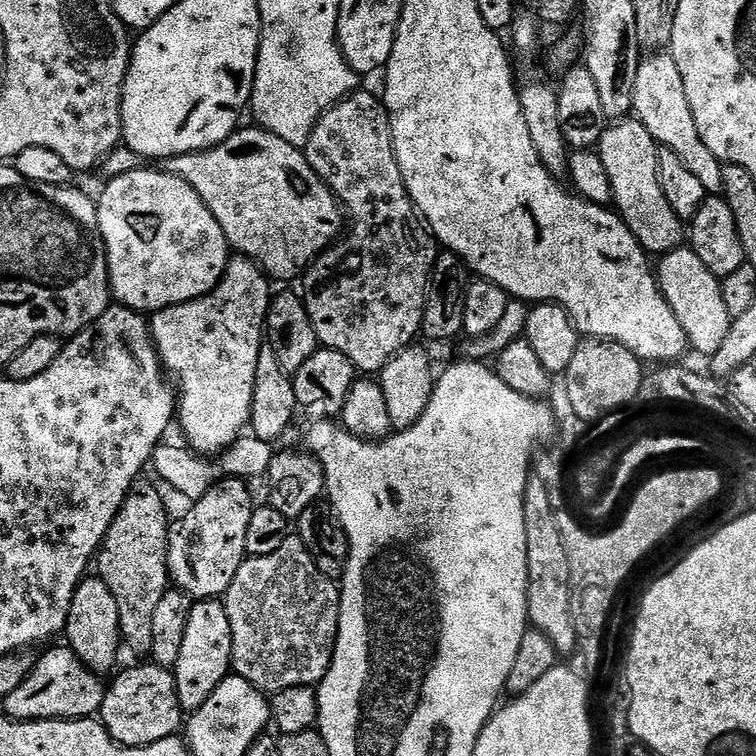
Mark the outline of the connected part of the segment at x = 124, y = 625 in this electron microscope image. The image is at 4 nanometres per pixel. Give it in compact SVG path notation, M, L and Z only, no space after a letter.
M147 478L133 484L122 502L114 522L109 526L94 564L100 567L99 579L110 586L114 602L118 602L120 635L123 643L140 658L147 657L154 642L154 610L170 587L168 574L168 504L164 496Z

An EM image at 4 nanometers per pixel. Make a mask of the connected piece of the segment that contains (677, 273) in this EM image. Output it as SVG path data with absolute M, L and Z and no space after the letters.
M681 246L673 252L663 253L659 257L660 268L655 269L660 293L666 298L670 310L674 310L674 318L678 318L678 326L688 339L688 347L694 353L701 352L704 358L711 358L721 348L726 334L730 334L730 326L734 317L726 310L726 302L722 299L721 277L710 274L706 265L692 252L691 247Z

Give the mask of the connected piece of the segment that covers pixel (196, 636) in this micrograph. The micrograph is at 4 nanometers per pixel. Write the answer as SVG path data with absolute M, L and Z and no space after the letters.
M220 598L196 600L186 622L186 638L174 669L178 702L185 713L196 712L232 672L232 631Z

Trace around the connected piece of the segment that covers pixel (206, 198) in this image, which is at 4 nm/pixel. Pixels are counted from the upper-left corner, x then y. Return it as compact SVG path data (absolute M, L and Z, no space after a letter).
M259 126L244 127L237 127L213 148L171 156L163 161L163 171L194 186L198 198L202 198L210 214L218 218L218 226L222 226L222 234L226 234L233 253L259 264L264 275L273 281L292 280L296 275L297 279L320 253L340 239L346 228L346 213L326 182L318 178L301 149Z

